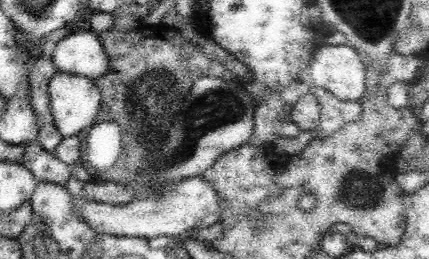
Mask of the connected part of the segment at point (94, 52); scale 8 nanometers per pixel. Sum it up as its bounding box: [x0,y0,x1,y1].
[53,31,109,79]

